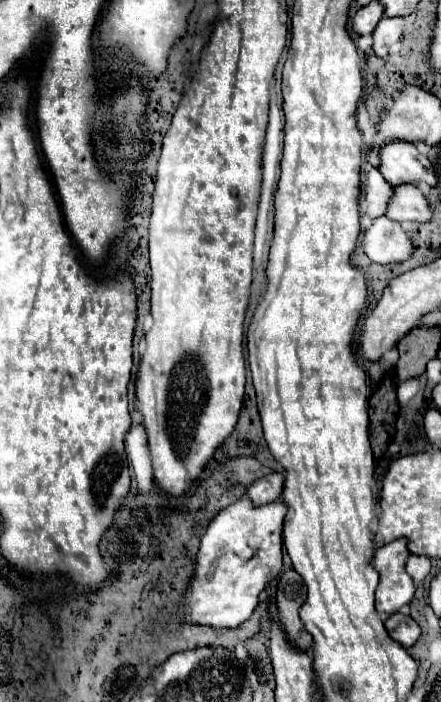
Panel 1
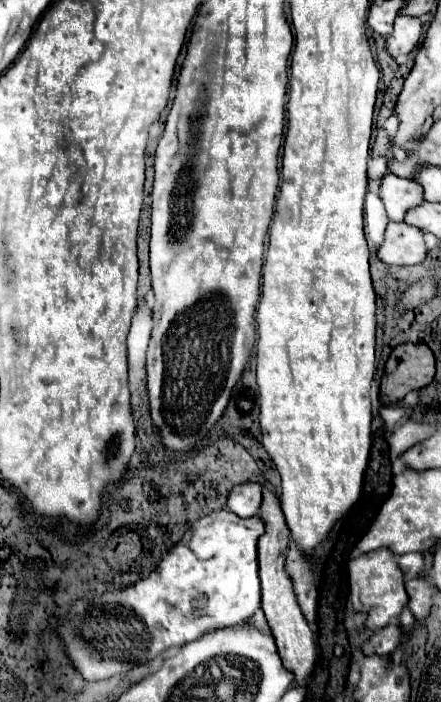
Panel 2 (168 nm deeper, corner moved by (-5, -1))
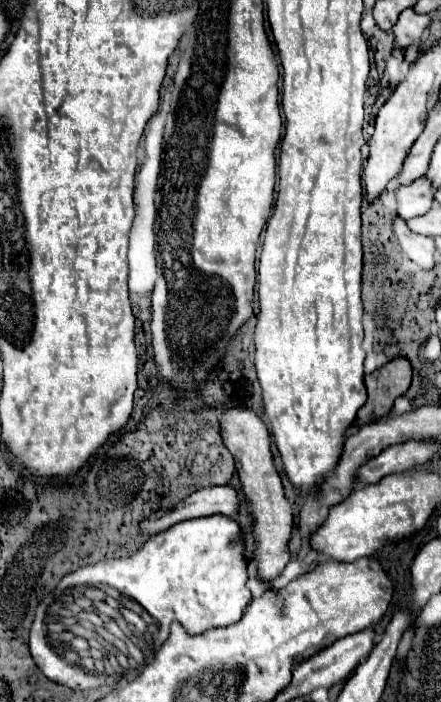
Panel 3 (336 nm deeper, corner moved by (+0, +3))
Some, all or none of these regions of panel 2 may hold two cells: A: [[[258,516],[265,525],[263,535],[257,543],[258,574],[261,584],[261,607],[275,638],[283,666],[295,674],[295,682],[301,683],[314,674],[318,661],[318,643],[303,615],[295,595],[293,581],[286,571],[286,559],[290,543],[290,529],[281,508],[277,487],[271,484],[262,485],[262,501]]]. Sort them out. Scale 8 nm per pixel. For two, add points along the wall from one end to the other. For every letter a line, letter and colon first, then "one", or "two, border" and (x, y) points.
A: one

